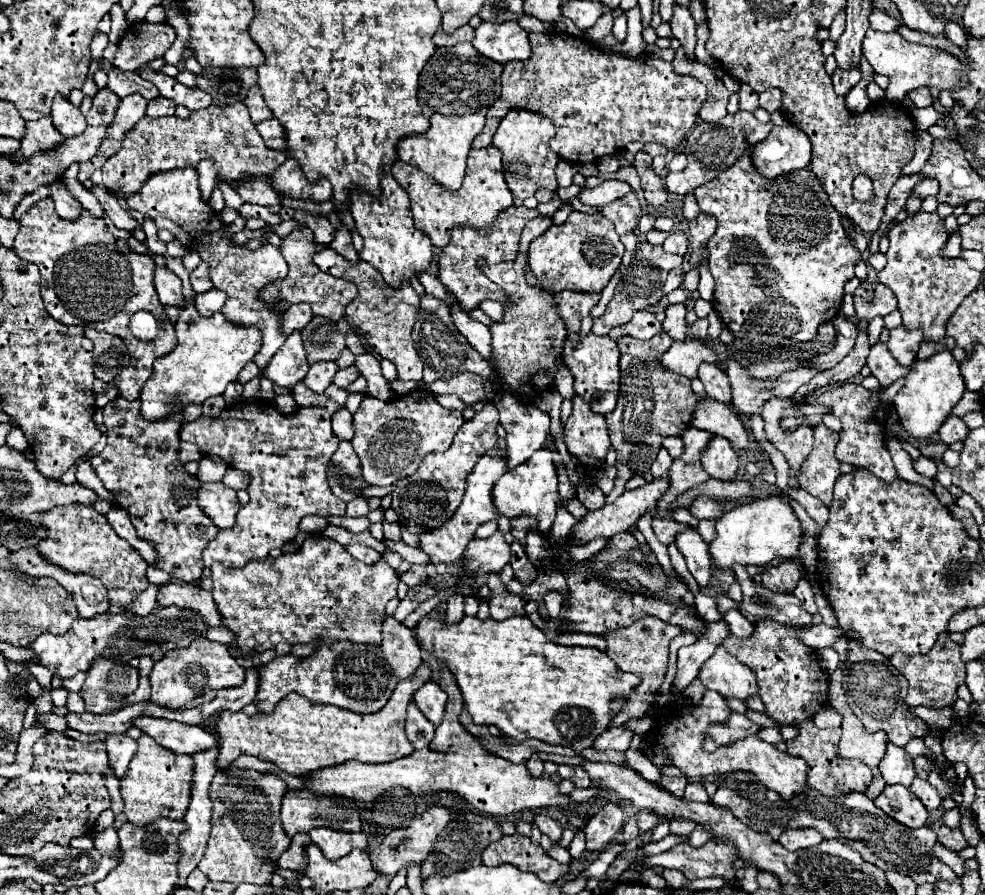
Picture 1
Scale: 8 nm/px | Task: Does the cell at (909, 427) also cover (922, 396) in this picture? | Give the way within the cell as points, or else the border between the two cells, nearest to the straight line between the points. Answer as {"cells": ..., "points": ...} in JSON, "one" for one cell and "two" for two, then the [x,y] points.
{"cells":"one","points":[[919,412]]}

